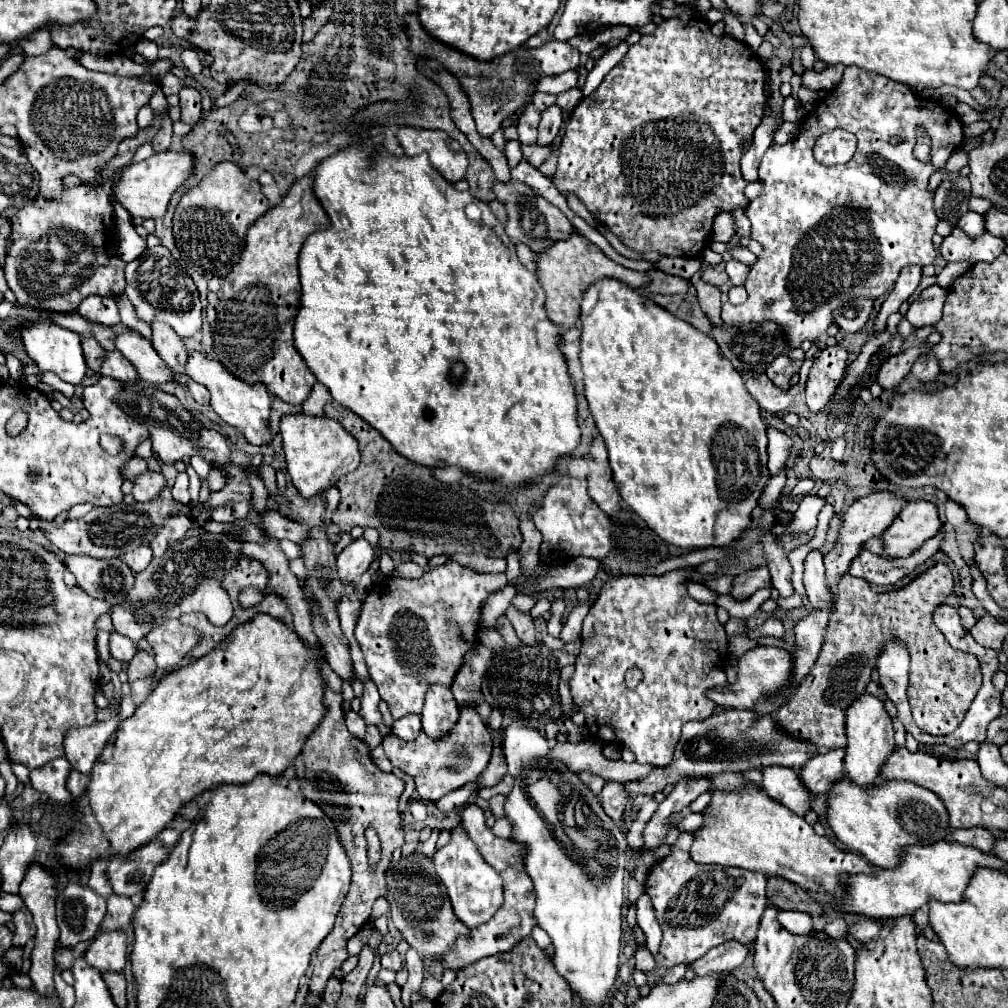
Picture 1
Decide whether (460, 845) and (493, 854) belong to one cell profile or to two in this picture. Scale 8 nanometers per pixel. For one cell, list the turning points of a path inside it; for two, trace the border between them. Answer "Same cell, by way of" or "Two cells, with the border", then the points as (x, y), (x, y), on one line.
Two cells, with the border (459, 826), (473, 841), (473, 844), (480, 852), (481, 858), (484, 858), (484, 861), (489, 866), (492, 866), (503, 879), (503, 903), (499, 909)

